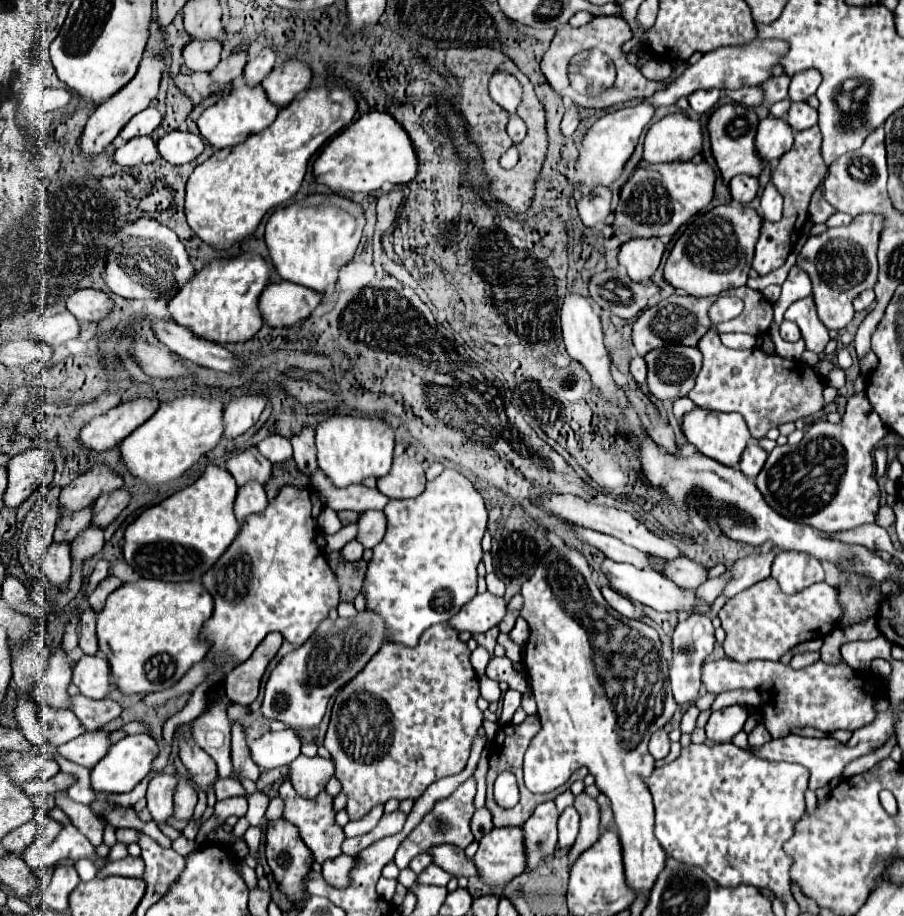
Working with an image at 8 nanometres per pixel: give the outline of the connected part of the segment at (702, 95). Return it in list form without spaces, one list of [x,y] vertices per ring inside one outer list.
[[[695,90],[693,94],[689,94],[689,104],[697,114],[711,110],[717,104],[717,100],[719,100],[719,90]]]

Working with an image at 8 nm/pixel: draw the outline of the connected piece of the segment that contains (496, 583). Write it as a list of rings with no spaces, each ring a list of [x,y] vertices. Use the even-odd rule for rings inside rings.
[[[489,572],[485,578],[487,578],[487,590],[491,590],[493,594],[499,594],[499,596],[505,594],[505,584],[493,572]]]

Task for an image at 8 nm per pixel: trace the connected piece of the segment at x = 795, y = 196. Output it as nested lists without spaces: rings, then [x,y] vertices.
[[[817,126],[797,132],[793,148],[787,154],[781,156],[781,160],[779,160],[779,164],[777,164],[773,176],[771,176],[771,182],[777,186],[777,190],[785,198],[785,206],[783,206],[783,216],[781,216],[779,222],[763,220],[761,238],[757,242],[755,258],[753,258],[753,268],[759,272],[759,276],[765,276],[771,270],[785,264],[789,252],[795,248],[795,244],[801,236],[801,230],[805,228],[805,224],[809,220],[807,206],[809,206],[811,194],[815,192],[815,188],[823,182],[823,178],[827,174],[827,166],[823,162],[823,156],[819,154],[819,146],[821,146],[821,138],[819,138]]]

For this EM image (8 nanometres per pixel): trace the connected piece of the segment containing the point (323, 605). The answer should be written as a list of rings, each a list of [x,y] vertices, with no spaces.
[[[283,486],[263,512],[245,518],[227,552],[201,578],[203,586],[211,590],[215,602],[213,616],[203,624],[201,634],[201,638],[207,640],[211,654],[225,654],[241,664],[253,654],[257,644],[269,632],[281,632],[283,638],[289,640],[293,646],[301,646],[317,630],[319,622],[327,618],[329,610],[339,604],[337,576],[317,544],[317,516],[321,514],[321,510],[323,502],[317,492],[309,488]]]

